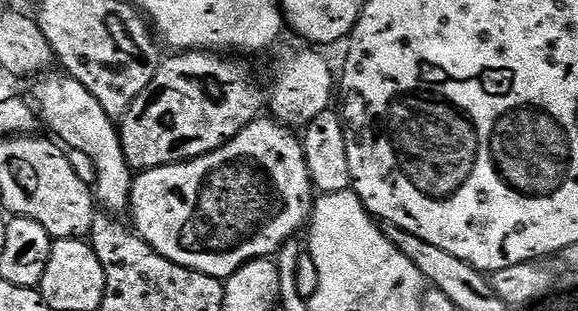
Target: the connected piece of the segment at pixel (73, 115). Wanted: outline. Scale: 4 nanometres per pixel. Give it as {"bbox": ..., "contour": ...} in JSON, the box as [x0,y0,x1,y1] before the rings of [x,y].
{"bbox":[39,73,134,217],"contour":[[[67,73],[52,74],[43,76],[44,87],[40,87],[39,114],[43,122],[44,119],[48,122],[49,129],[53,131],[51,134],[65,148],[86,153],[86,157],[94,161],[96,170],[94,198],[105,212],[120,217],[123,211],[125,214],[129,210],[132,201],[134,171],[128,166],[124,156],[117,124],[106,113],[106,109],[98,105],[94,93],[90,93],[86,85],[82,85]]]}

